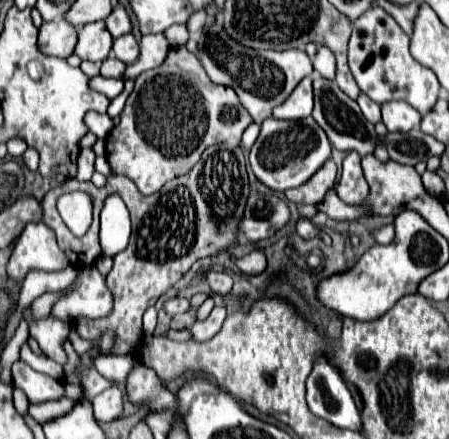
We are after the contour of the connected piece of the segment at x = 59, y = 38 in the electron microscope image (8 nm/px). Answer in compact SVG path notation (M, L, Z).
M66 19L42 23L38 43L40 43L42 53L66 59L66 57L74 55L76 27L72 23L66 23Z

